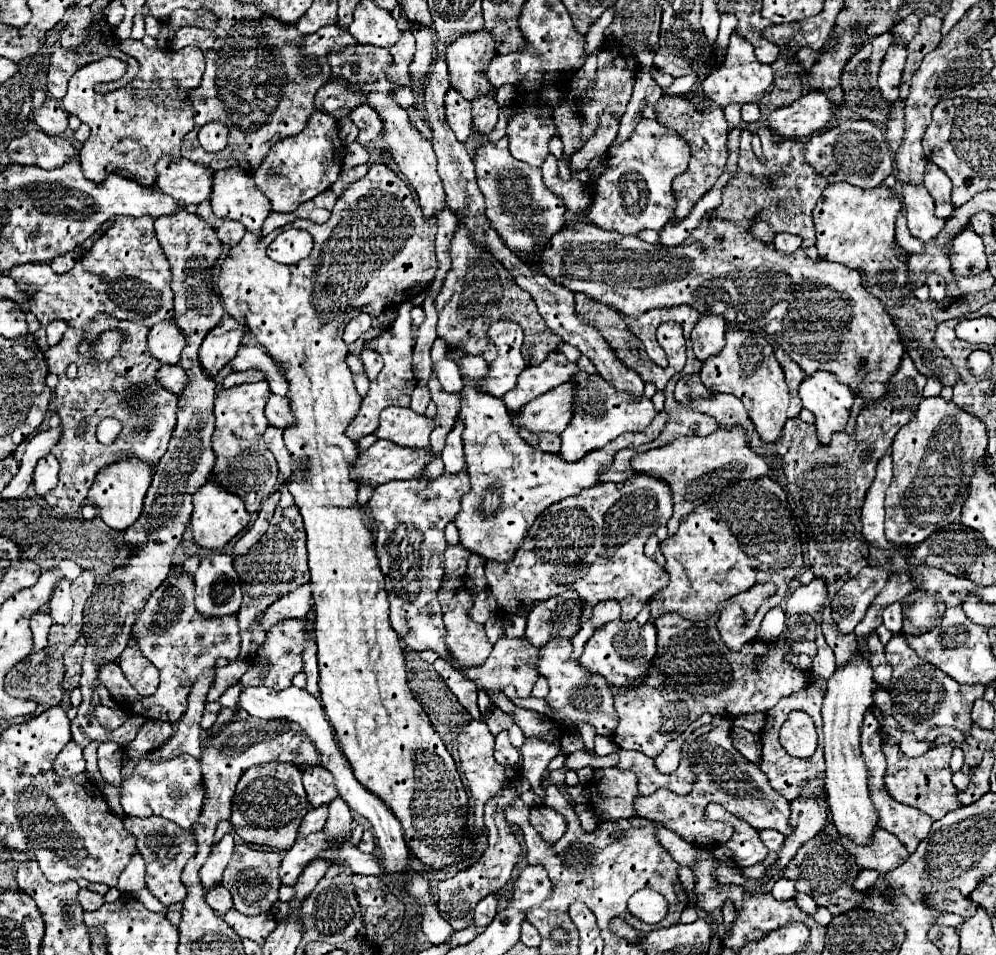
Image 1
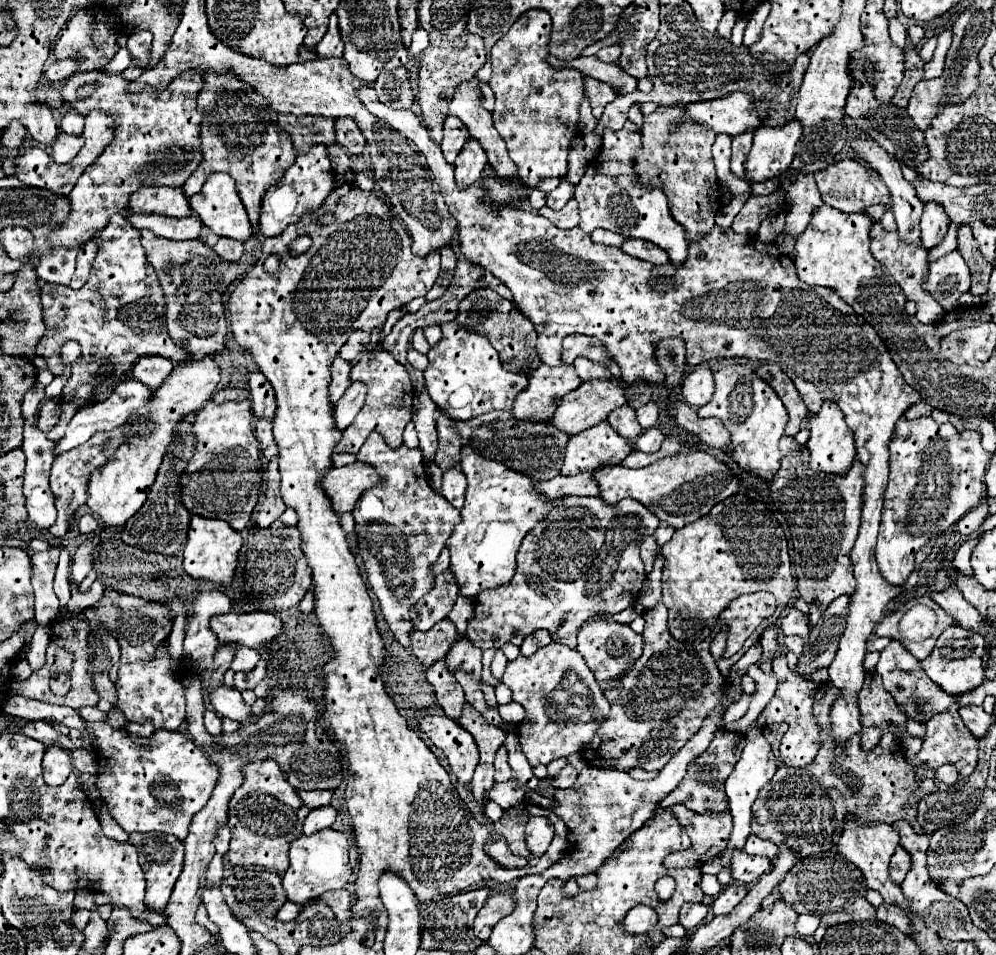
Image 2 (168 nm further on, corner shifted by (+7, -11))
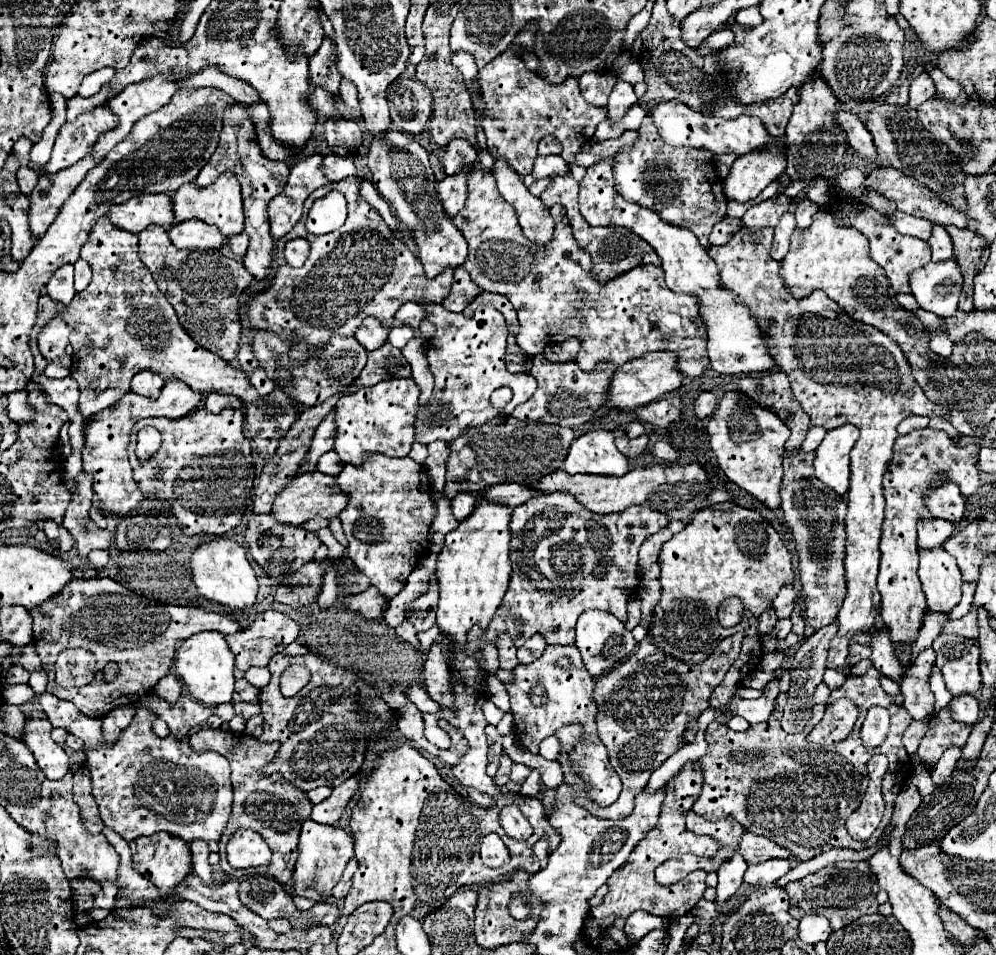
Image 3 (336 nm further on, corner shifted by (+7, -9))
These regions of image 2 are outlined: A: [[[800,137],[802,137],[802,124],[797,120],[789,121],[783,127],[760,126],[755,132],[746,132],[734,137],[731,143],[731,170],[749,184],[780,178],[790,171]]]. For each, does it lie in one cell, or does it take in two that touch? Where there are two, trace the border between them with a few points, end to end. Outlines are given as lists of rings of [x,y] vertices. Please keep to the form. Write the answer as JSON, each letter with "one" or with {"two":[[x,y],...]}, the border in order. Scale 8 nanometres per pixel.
{"A":{"two":[[753,132],[751,145],[746,153],[743,178]]}}

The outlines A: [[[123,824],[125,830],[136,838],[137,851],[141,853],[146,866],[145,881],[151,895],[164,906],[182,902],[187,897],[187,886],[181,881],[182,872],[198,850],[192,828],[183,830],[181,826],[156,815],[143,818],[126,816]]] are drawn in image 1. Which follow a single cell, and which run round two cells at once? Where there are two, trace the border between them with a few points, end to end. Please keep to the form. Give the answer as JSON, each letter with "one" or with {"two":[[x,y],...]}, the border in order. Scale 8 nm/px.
{"A":"one"}

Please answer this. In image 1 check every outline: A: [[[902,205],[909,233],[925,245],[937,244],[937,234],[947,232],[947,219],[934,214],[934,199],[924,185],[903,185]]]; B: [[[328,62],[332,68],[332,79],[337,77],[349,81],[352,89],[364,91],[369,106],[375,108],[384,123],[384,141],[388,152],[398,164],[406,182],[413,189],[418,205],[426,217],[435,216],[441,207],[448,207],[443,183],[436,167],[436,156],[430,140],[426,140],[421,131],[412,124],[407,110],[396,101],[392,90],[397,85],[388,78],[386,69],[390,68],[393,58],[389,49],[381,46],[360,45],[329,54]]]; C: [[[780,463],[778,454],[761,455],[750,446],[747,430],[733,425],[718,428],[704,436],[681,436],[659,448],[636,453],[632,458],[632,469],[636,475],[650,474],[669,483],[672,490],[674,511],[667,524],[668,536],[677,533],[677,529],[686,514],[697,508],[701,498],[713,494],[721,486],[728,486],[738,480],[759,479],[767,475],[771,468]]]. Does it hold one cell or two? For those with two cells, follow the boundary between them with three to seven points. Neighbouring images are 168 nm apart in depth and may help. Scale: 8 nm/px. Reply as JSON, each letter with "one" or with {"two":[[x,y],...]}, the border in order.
{"A":"one","B":"one","C":"one"}

